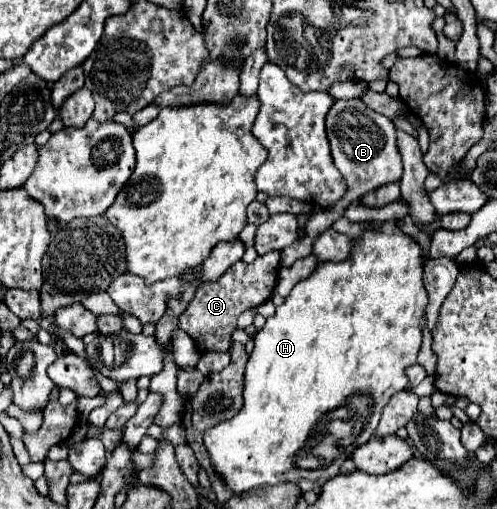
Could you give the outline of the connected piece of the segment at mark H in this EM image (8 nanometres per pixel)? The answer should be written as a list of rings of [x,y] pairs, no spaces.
[[[393,219],[393,221],[373,221],[369,223],[367,227],[367,233],[371,235],[361,235],[357,239],[353,239],[353,247],[351,247],[351,253],[349,253],[349,259],[345,259],[343,263],[319,263],[315,267],[315,271],[307,277],[307,279],[301,279],[293,289],[291,293],[285,297],[283,305],[279,305],[275,309],[275,315],[267,317],[263,329],[253,337],[255,341],[255,349],[247,361],[247,369],[245,369],[245,391],[243,391],[243,397],[245,397],[245,403],[243,403],[243,409],[229,421],[223,421],[215,427],[211,427],[209,431],[205,431],[205,447],[209,451],[209,457],[211,457],[211,463],[215,467],[215,471],[227,481],[227,485],[233,489],[233,493],[243,493],[243,491],[249,491],[251,487],[261,487],[261,485],[269,485],[269,483],[279,483],[279,481],[299,481],[301,477],[305,479],[313,479],[313,481],[325,481],[329,479],[327,475],[321,475],[319,471],[307,471],[307,469],[301,469],[297,467],[297,453],[303,449],[303,445],[307,443],[317,419],[327,413],[327,411],[333,411],[335,407],[339,405],[345,405],[349,401],[349,397],[353,395],[353,391],[369,391],[373,401],[375,401],[375,415],[381,413],[381,409],[385,407],[385,403],[391,399],[393,393],[397,391],[403,391],[407,387],[407,375],[405,375],[405,369],[409,365],[415,365],[417,363],[417,353],[419,353],[419,347],[421,347],[421,339],[423,339],[423,333],[421,333],[421,319],[425,317],[425,307],[429,303],[429,295],[423,287],[423,249],[421,245],[407,233],[401,231],[399,227],[399,221]]]

